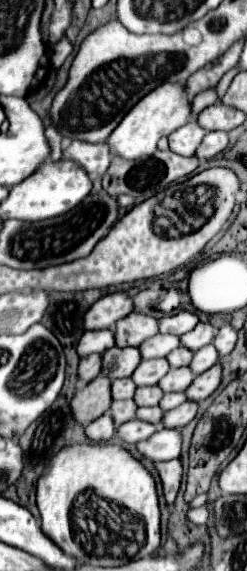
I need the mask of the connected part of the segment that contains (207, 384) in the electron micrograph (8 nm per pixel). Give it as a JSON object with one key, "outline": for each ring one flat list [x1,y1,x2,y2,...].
{"outline":[[216,364,210,370,206,370,204,374,194,378,190,388,186,390,186,396,188,396,188,400,200,402,200,400,208,398,210,394,214,394,218,390,220,382,222,382,222,364]]}

